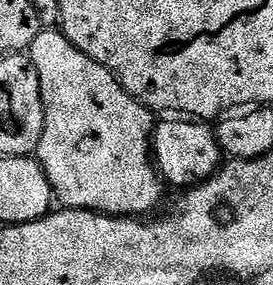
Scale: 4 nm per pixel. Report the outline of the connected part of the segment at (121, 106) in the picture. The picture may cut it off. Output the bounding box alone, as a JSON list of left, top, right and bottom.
[29,28,165,219]

